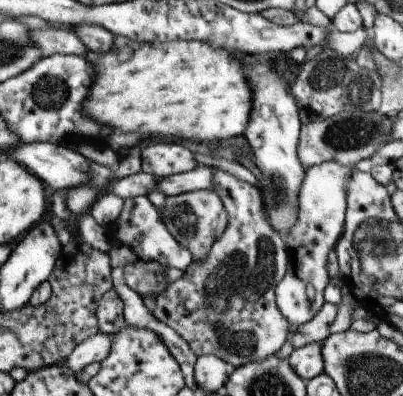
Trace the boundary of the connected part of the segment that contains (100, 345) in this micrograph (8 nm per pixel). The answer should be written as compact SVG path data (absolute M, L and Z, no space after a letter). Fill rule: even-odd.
M98 332L92 337L87 337L87 340L83 341L82 344L75 345L70 356L61 365L75 374L90 363L100 363L109 355L109 347L111 347L111 334L107 335Z

